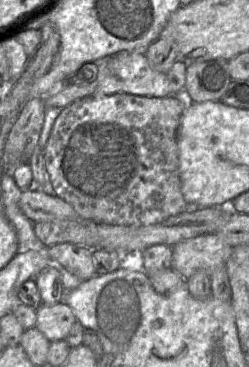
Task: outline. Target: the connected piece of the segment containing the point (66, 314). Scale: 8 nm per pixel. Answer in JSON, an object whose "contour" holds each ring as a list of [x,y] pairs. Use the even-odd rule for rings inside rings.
{"contour":[[[65,301],[53,305],[42,304],[37,311],[36,328],[50,342],[64,340],[77,318]]]}

